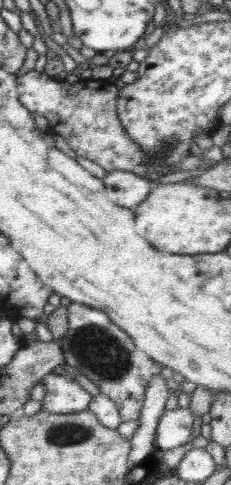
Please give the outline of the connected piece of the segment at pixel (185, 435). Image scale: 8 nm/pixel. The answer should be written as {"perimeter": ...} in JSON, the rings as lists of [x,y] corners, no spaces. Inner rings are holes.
{"perimeter":[[[182,407],[163,413],[156,428],[155,445],[163,451],[187,445],[193,432],[194,417],[193,412]]]}

